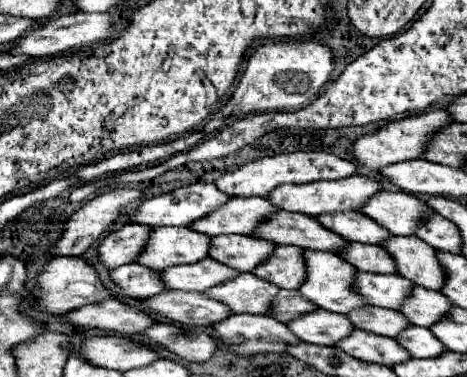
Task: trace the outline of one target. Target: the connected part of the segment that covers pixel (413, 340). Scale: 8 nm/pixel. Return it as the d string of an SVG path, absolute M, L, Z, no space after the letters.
M410 325L406 331L400 331L396 341L398 341L412 357L420 357L420 359L438 357L440 353L446 351L444 345L432 335L430 329L416 327L416 325Z

